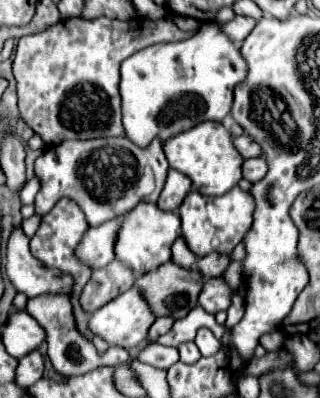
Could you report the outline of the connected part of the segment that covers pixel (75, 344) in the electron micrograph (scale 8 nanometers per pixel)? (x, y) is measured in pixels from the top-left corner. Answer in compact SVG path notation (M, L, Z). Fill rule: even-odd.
M56 293L56 297L48 297L48 295L32 297L32 299L28 299L26 311L44 327L44 331L48 335L46 337L48 357L50 357L56 373L60 373L64 379L90 373L90 369L98 369L102 365L122 365L122 363L130 363L132 361L128 349L110 347L106 353L98 353L96 351L94 343L90 339L86 339L76 327L76 319L74 319L74 313L72 313L70 297L60 297L60 293Z

